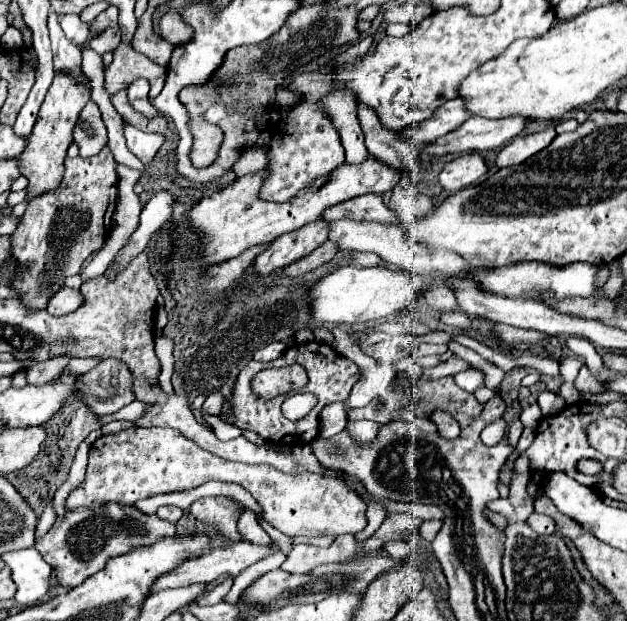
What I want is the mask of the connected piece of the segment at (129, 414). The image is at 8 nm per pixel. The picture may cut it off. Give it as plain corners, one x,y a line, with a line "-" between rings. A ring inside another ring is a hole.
135,400
133,403
123,407
114,414
99,416
99,421
101,425
108,424
115,420
127,420
133,422
143,415
146,407
145,403

